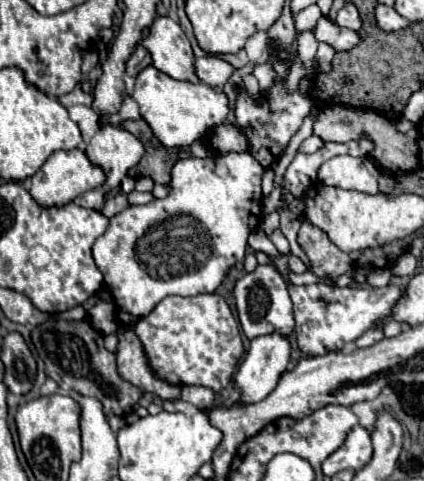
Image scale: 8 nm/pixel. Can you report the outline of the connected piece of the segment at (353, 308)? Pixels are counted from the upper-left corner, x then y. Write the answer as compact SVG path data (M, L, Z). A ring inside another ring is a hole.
M324 282L308 286L288 286L294 302L296 340L304 354L322 356L332 350L342 350L346 344L358 340L368 328L392 314L396 302L406 294L406 286L388 284L384 288L336 288Z

